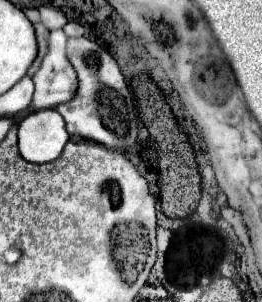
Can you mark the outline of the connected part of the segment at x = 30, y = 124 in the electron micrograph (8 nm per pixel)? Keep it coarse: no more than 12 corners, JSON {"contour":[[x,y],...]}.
{"contour":[[29,114],[19,152],[33,164],[59,158],[69,134],[61,114]]}

